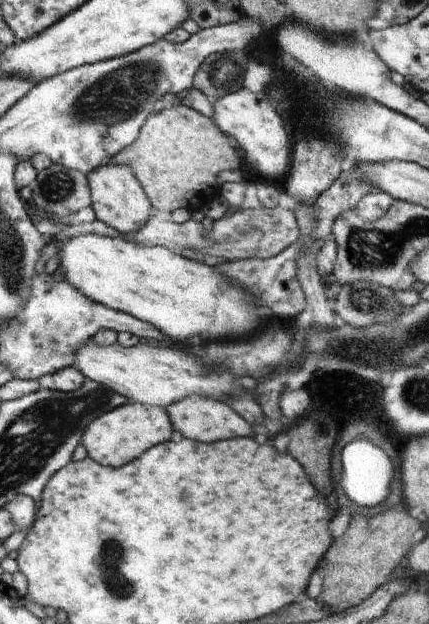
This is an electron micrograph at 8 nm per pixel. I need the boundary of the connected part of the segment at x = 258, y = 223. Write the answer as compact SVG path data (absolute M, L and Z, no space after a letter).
M265 206L248 209L239 208L227 212L219 220L215 220L212 227L207 231L204 230L204 225L201 222L192 219L182 224L175 223L171 220L171 213L158 209L152 211L149 222L141 227L141 230L134 231L134 234L122 234L95 217L90 222L61 225L61 231L56 235L55 240L62 242L83 234L121 238L148 246L163 246L178 253L183 249L193 249L193 251L201 251L203 254L209 253L209 255L215 255L215 257L225 257L229 261L247 258L264 260L276 256L299 239L299 229L294 210L279 206L274 208Z

